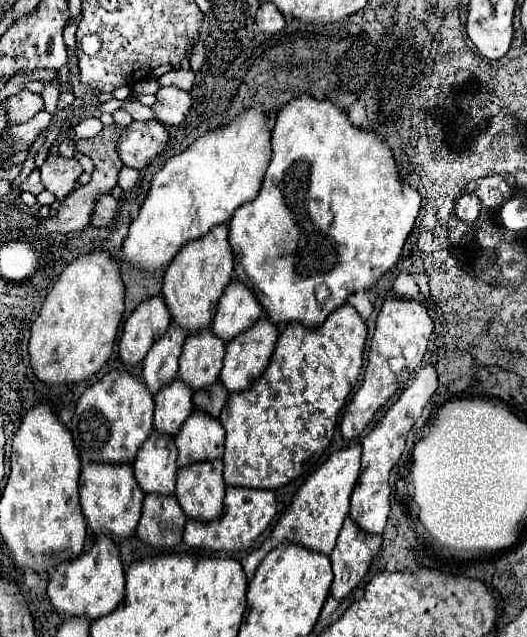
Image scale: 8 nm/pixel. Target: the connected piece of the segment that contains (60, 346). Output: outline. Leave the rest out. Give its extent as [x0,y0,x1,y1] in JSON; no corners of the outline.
[28,250,124,384]

